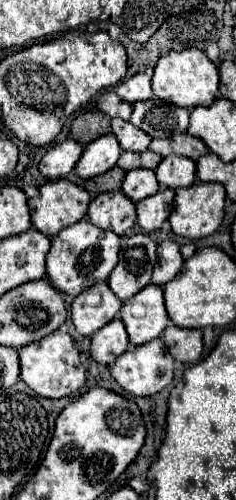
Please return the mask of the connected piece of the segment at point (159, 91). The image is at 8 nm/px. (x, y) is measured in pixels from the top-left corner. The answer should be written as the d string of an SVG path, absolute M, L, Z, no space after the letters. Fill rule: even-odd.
M199 48L169 52L167 56L161 56L157 60L155 74L153 74L153 94L181 108L209 106L217 100L217 94L219 94L219 70Z

